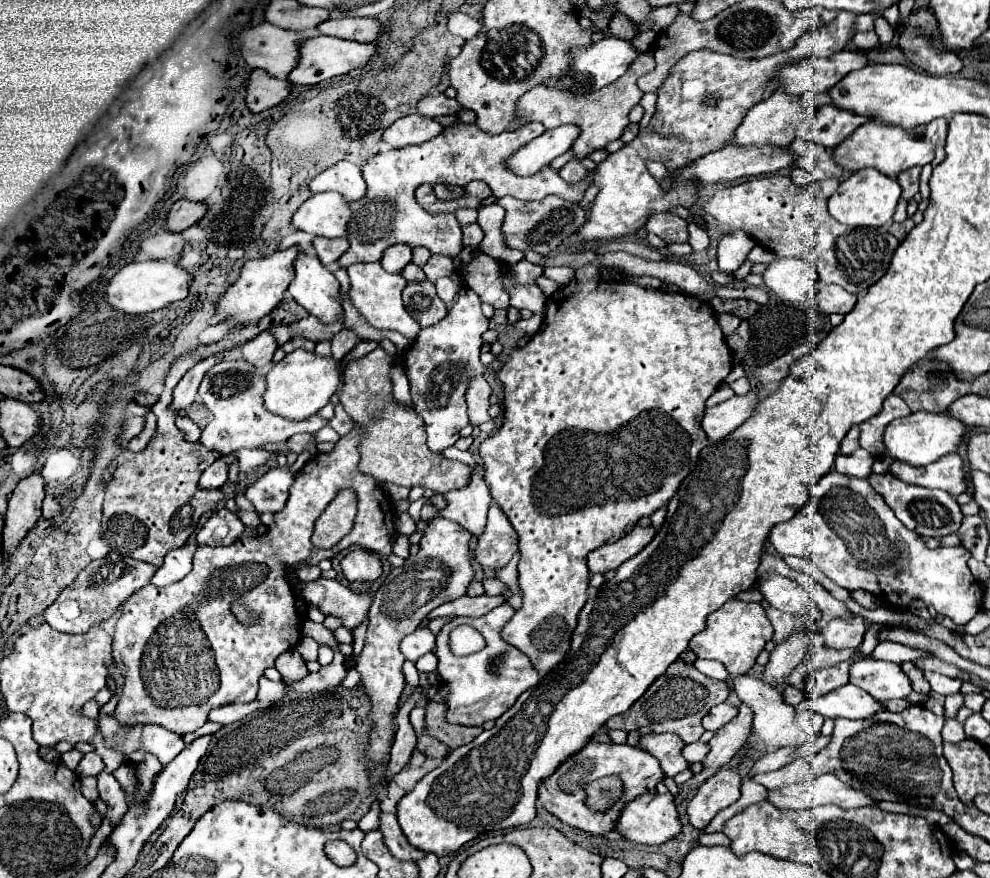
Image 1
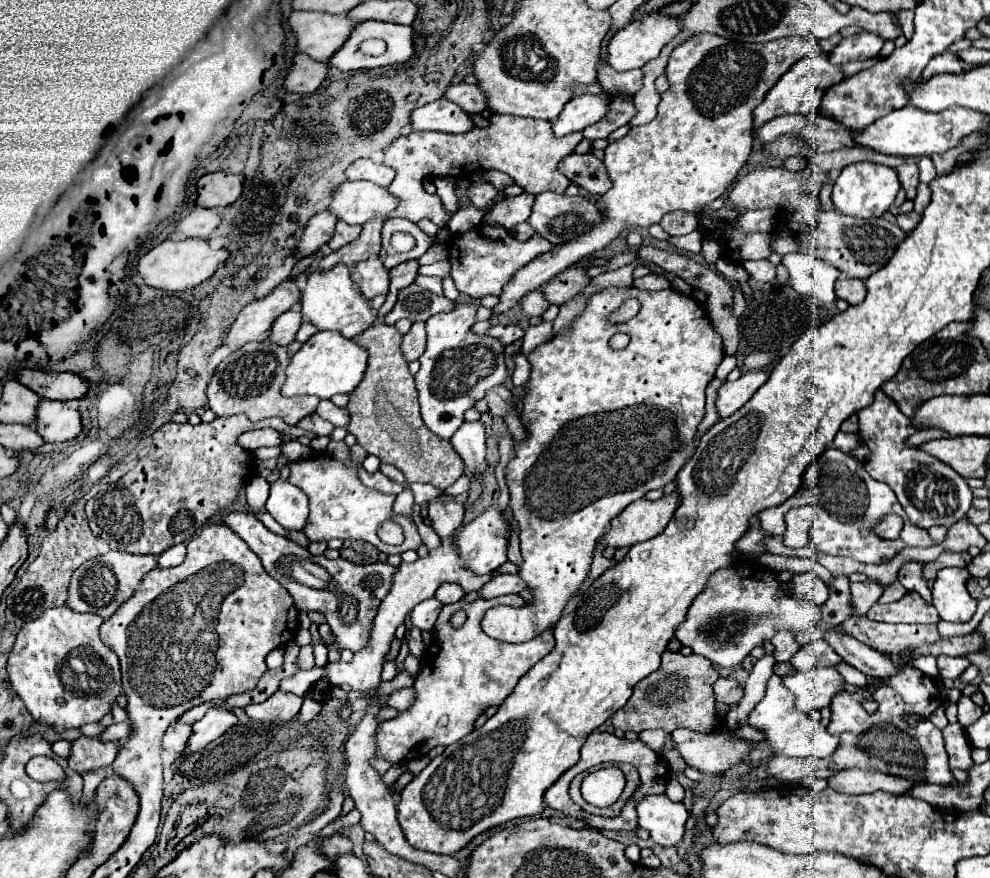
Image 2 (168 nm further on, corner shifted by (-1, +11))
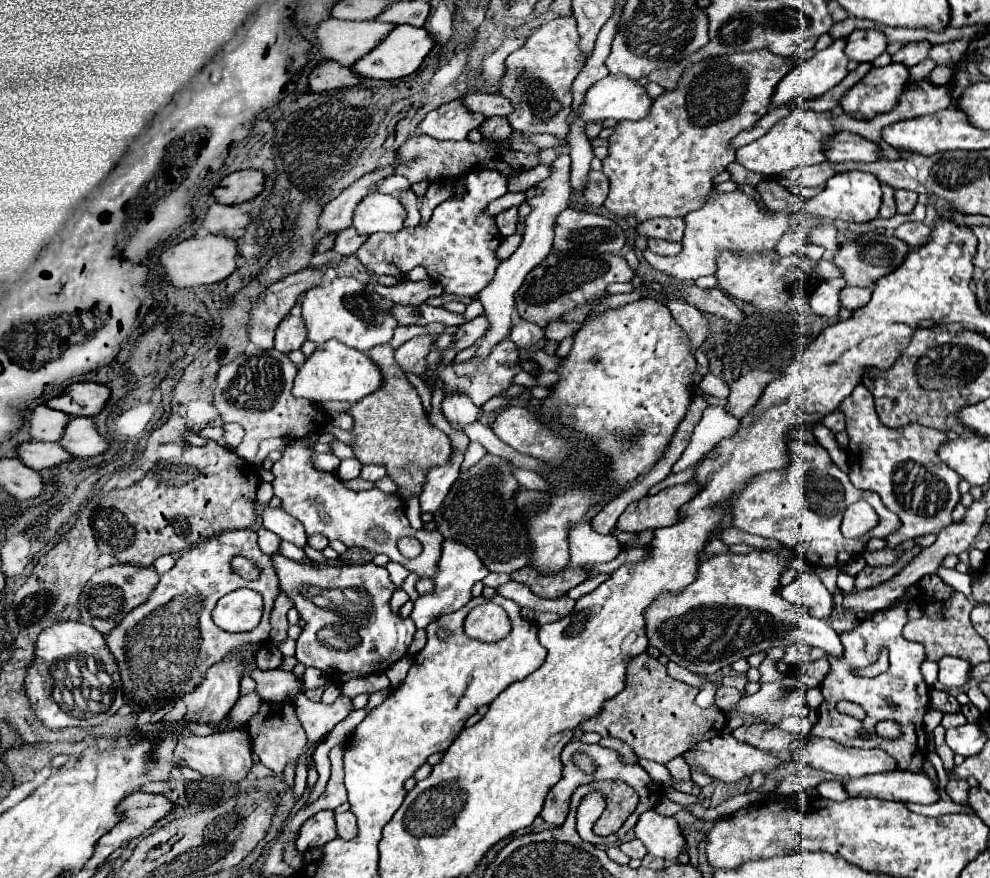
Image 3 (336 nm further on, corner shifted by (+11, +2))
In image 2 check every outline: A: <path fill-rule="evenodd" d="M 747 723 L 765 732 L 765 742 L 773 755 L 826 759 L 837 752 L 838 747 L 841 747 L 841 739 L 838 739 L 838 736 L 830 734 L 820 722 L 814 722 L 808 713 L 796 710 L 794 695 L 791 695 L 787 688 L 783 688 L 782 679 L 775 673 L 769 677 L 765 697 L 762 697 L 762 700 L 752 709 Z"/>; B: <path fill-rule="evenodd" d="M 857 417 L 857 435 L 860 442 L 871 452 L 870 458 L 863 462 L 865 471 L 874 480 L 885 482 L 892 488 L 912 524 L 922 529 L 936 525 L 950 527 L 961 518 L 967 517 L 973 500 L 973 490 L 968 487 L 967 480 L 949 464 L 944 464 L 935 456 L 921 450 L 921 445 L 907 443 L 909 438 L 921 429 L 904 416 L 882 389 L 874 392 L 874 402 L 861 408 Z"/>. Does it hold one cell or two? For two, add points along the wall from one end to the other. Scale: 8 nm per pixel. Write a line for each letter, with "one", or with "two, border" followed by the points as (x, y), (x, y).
A: one
B: one

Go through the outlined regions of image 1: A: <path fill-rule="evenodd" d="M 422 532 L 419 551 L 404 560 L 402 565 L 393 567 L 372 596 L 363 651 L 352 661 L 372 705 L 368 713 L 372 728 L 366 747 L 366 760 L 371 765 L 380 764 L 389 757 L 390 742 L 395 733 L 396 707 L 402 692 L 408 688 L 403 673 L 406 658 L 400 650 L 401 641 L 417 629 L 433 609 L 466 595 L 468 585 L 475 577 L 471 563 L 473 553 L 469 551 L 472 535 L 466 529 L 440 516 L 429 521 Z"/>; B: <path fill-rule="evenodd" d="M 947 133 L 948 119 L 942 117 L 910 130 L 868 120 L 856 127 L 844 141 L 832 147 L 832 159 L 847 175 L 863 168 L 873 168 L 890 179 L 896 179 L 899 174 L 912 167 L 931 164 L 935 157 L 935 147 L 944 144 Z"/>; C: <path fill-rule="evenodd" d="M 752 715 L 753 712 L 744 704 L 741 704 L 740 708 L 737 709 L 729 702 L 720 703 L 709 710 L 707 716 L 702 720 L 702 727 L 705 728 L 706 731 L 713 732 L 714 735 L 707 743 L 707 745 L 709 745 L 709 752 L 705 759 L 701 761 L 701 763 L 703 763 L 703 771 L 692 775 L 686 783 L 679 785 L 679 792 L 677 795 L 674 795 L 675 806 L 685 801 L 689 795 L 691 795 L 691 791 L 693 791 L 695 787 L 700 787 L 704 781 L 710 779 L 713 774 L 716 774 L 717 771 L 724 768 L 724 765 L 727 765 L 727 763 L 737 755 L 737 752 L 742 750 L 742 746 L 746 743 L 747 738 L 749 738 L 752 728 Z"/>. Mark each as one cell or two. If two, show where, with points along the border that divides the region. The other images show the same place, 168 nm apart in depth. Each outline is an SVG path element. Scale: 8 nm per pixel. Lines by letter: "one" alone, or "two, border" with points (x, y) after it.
A: one
B: one
C: two, border (738, 709), (736, 716), (714, 733)

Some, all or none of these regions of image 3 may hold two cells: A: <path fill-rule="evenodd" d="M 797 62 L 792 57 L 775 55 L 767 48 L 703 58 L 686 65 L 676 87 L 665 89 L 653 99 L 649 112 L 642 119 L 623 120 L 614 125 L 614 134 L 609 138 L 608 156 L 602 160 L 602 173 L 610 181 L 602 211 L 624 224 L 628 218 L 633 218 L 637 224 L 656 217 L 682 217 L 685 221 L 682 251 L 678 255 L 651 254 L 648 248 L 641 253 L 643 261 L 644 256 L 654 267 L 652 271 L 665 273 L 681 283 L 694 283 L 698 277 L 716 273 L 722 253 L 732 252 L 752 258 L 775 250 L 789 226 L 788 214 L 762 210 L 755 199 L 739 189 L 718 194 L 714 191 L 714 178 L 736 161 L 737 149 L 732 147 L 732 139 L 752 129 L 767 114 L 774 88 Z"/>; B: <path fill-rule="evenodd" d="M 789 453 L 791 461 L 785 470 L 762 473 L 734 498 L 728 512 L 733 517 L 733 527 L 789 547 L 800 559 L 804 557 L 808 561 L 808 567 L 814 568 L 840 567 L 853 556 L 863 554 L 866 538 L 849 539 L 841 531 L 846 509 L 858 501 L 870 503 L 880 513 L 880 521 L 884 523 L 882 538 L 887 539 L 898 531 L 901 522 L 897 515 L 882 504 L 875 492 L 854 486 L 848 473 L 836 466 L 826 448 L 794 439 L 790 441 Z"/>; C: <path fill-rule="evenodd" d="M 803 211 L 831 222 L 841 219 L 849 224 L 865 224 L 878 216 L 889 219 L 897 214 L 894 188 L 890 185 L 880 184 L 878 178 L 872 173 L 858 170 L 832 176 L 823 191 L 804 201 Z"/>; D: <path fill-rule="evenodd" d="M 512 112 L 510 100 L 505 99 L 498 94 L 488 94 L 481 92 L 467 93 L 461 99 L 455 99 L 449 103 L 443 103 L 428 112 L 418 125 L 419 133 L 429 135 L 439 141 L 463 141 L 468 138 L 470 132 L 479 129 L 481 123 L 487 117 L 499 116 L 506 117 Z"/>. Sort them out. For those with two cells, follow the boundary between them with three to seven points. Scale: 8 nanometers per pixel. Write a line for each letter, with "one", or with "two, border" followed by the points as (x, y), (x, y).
A: two, border (713, 189), (700, 208), (692, 210), (682, 217)
B: one
C: two, border (881, 184), (880, 190), (882, 195), (881, 204), (878, 209), (879, 215)
D: two, border (461, 99), (472, 112), (479, 112), (486, 117)

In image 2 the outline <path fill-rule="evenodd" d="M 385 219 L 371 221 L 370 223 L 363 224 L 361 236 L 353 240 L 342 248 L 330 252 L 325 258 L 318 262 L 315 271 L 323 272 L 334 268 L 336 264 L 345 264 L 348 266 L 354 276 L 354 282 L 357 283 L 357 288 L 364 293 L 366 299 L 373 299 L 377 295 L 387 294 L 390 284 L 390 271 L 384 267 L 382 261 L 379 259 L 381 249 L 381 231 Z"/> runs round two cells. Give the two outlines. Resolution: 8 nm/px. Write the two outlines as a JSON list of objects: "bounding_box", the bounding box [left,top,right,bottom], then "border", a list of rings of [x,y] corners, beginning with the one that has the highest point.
[{"bounding_box":[315,219,385,272],"border":[[[385,219],[371,221],[363,224],[361,236],[342,248],[330,252],[318,262],[315,271],[323,272],[334,268],[336,264],[345,264],[349,268],[358,262],[379,257],[381,249],[381,231]]]},{"bounding_box":[350,257,390,299],"border":[[[379,257],[358,262],[350,268],[357,288],[364,293],[366,299],[373,299],[377,295],[387,294],[390,284],[390,271],[384,267]]]}]

